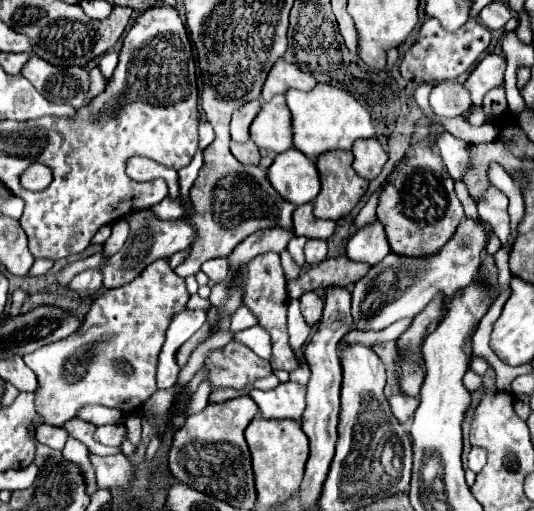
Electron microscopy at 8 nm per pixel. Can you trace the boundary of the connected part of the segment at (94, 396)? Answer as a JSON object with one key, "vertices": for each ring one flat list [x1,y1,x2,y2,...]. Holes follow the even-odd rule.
{"vertices":[[156,260,156,264,144,268,144,272,136,280,132,280,132,284,106,290,102,296,98,296,84,316,82,328,76,334,24,356,24,362,28,364,28,368,34,370,40,384,40,392,36,392,36,408,40,408,40,416,44,416,48,424,60,426,64,424,64,420,74,418,76,408,82,408,84,404,102,404,108,408,116,408,122,410,126,418,140,412,142,404,156,392,156,364,166,340,170,320,174,314,186,310,188,298,190,294,186,290,184,278,176,276,166,260],[122,364,128,364,132,372,124,374,120,370]]}

